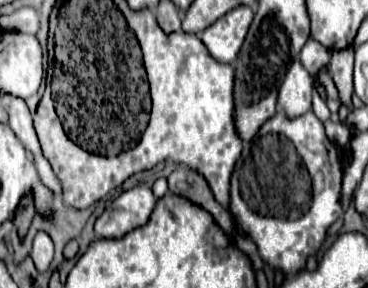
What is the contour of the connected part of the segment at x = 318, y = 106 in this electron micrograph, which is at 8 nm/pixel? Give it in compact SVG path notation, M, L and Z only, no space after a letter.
M315 87L313 88L312 93L312 110L322 122L327 121L331 116L329 108L325 101L320 97Z

